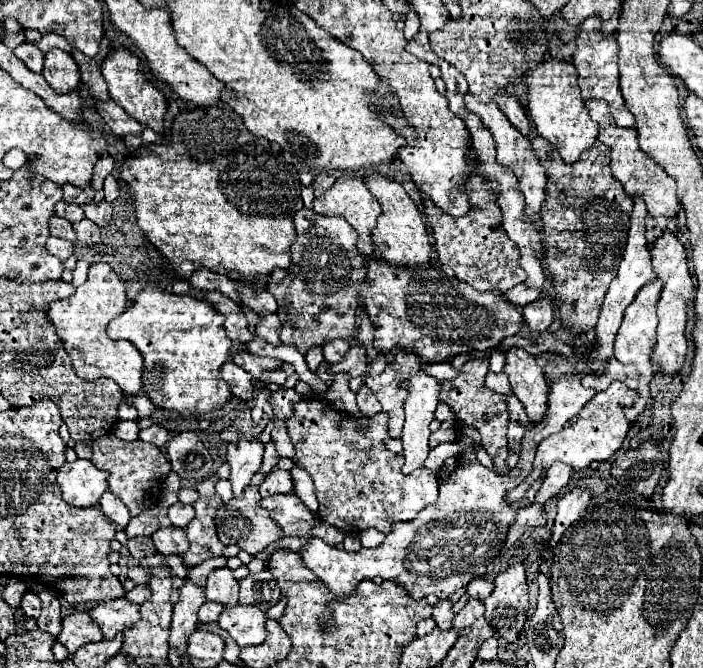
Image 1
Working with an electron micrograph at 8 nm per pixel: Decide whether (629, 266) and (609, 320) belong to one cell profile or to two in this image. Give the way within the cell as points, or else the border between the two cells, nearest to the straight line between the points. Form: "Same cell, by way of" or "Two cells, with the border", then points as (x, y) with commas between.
Same cell, by way of (617, 292)

